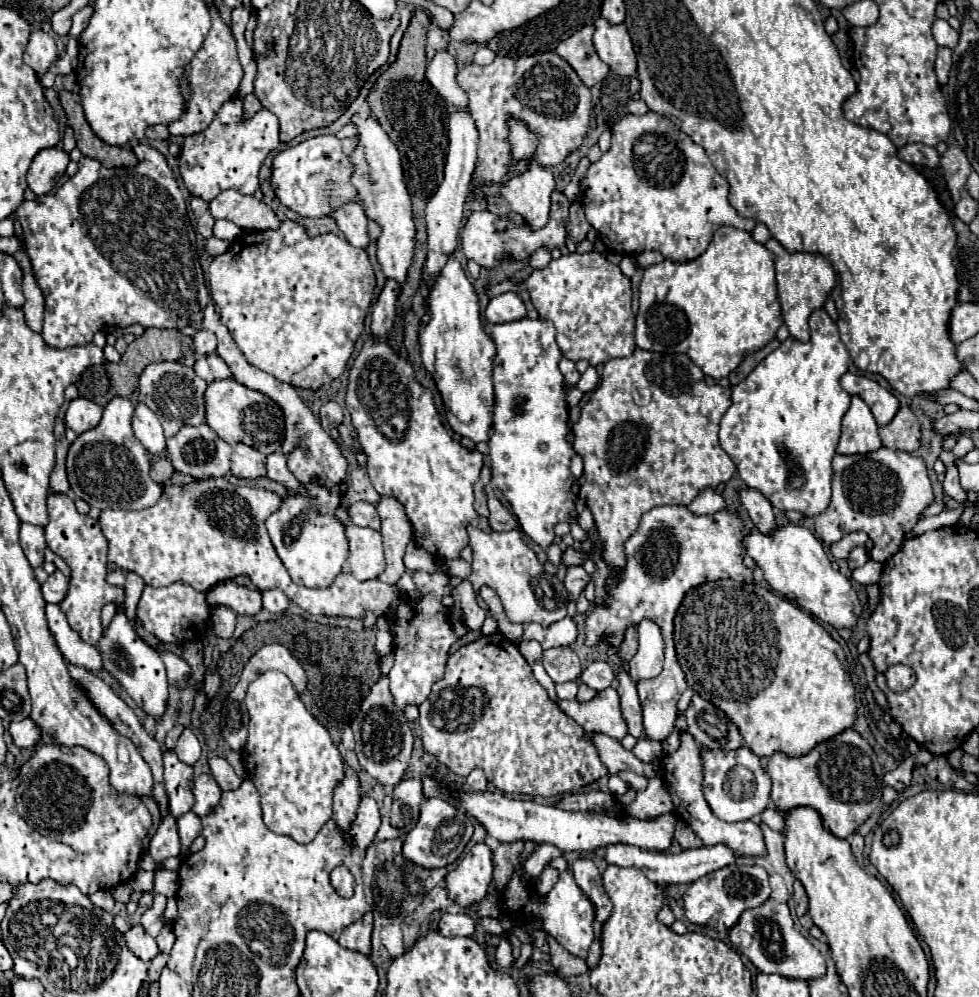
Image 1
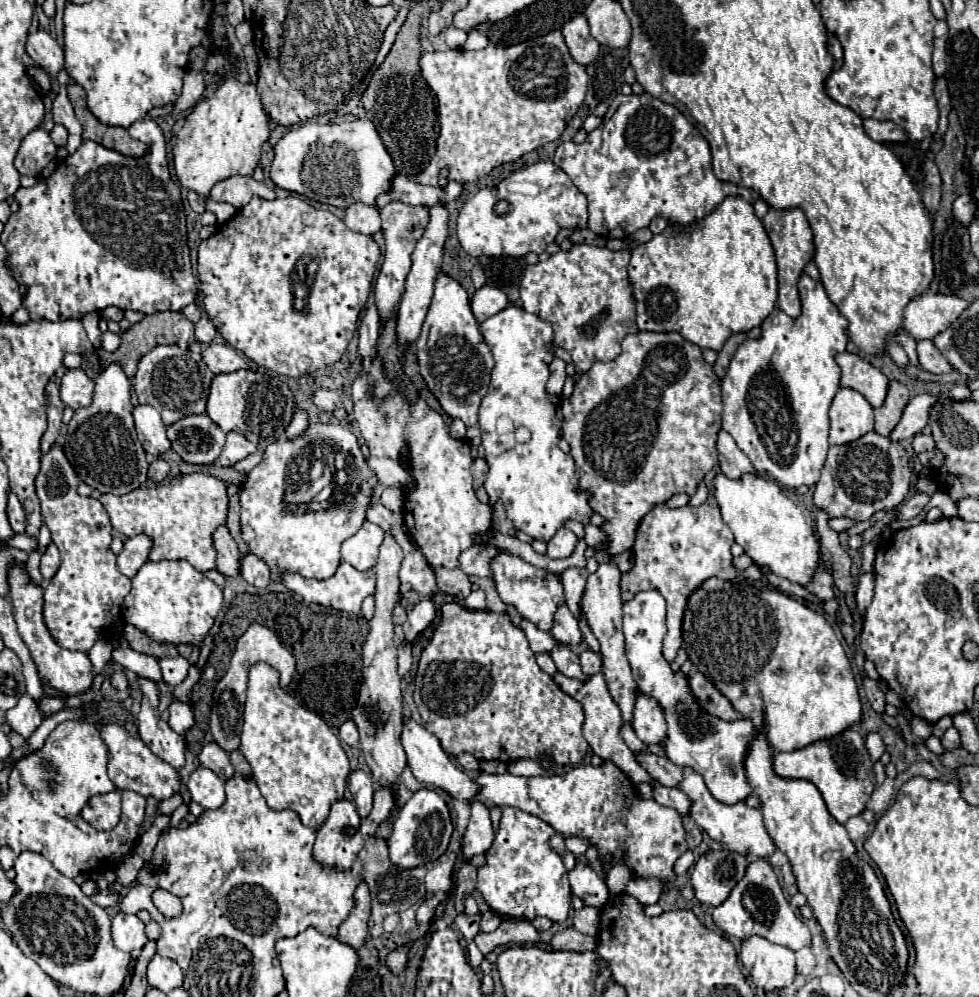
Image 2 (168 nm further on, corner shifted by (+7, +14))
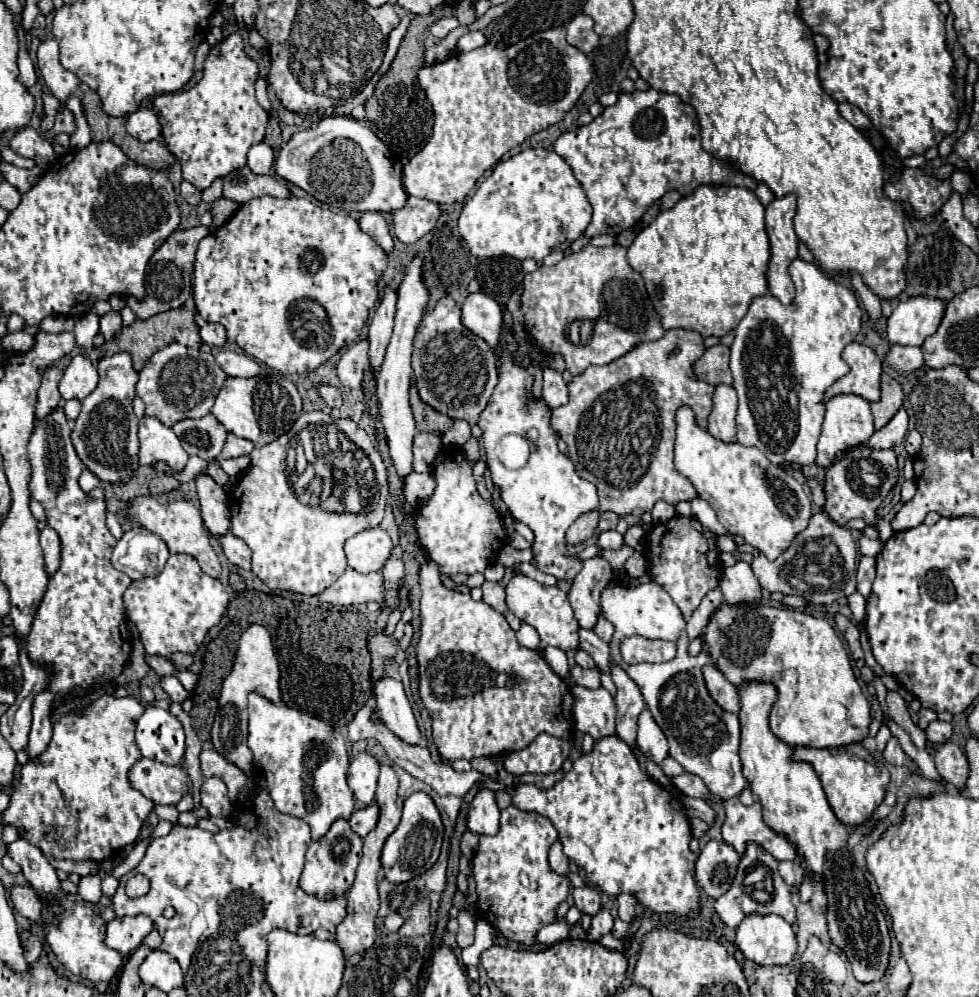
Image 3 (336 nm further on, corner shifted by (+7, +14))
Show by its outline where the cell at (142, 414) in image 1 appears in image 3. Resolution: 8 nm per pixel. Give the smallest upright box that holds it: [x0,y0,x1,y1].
[138,416,188,470]

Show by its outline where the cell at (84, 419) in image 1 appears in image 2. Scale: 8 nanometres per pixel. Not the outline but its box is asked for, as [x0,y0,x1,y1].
[60,368,94,408]

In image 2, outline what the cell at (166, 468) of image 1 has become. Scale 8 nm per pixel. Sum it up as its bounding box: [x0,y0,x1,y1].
[148,456,170,482]

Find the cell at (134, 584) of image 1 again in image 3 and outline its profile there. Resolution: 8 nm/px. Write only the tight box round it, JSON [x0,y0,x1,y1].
[112,526,168,580]

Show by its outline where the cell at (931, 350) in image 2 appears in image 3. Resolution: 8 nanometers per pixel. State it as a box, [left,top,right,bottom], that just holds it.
[886,346,924,374]

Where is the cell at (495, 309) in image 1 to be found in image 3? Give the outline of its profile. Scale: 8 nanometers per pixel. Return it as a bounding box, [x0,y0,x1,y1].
[462,294,502,372]

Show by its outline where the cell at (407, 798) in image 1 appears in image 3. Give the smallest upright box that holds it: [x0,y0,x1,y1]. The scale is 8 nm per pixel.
[348,804,378,836]

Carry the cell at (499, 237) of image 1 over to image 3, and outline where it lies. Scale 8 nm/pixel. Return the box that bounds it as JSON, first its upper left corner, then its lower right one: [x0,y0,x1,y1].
[458,148,592,262]

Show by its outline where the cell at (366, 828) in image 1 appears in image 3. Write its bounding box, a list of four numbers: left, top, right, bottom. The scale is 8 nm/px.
[348,752,380,804]

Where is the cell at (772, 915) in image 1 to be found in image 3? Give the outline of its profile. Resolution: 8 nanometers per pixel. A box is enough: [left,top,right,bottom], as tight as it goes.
[716,842,796,928]

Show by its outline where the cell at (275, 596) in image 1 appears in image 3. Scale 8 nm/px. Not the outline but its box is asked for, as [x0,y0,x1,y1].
[218,532,250,570]

